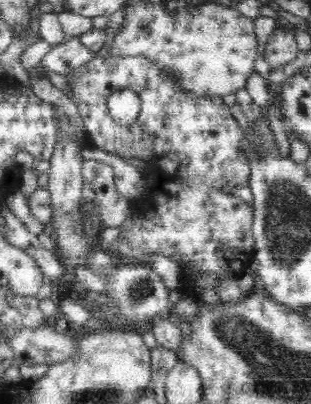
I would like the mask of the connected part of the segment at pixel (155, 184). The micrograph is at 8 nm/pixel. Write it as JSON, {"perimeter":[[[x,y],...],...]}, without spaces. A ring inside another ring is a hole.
{"perimeter":[[[114,55],[114,57],[108,56],[96,56],[94,59],[90,60],[88,63],[85,63],[83,66],[77,67],[74,70],[71,70],[68,75],[64,75],[61,79],[57,79],[58,83],[62,85],[66,93],[73,94],[75,97],[74,102],[78,106],[78,113],[82,116],[84,120],[84,126],[86,126],[86,133],[88,139],[91,141],[91,145],[95,147],[96,150],[102,150],[110,154],[114,154],[120,159],[126,157],[128,159],[135,158],[138,161],[143,163],[141,168],[138,168],[142,171],[142,177],[145,179],[145,186],[143,193],[134,200],[130,201],[131,210],[130,213],[138,214],[136,219],[133,219],[131,215],[126,217],[127,221],[121,226],[122,234],[121,236],[114,241],[112,244],[105,246],[107,251],[110,251],[112,254],[118,254],[122,256],[126,263],[128,264],[149,264],[148,253],[159,253],[165,256],[170,257],[170,259],[178,262],[181,267],[181,271],[184,277],[184,280],[187,282],[183,285],[183,289],[187,292],[187,297],[192,297],[199,303],[200,306],[204,307],[216,307],[216,305],[222,305],[222,300],[218,298],[218,294],[213,290],[213,285],[211,284],[211,279],[216,278],[219,280],[224,276],[232,279],[240,279],[242,273],[246,271],[246,268],[249,267],[250,261],[255,257],[254,251],[254,235],[252,235],[252,227],[254,224],[254,209],[250,207],[248,203],[245,203],[240,197],[235,197],[230,193],[225,193],[225,188],[228,187],[230,190],[238,186],[249,185],[249,179],[251,175],[251,163],[249,162],[249,151],[250,148],[254,148],[251,140],[248,139],[247,134],[242,126],[234,120],[230,110],[226,104],[222,101],[221,96],[216,97],[196,97],[191,93],[184,93],[183,89],[175,82],[175,79],[171,77],[171,73],[164,71],[160,65],[152,63],[147,57],[143,55],[136,55],[136,57],[120,57]],[[121,89],[130,89],[140,97],[140,113],[136,117],[136,121],[132,125],[122,127],[119,123],[116,123],[112,117],[108,115],[106,102],[107,97],[115,91],[120,91]],[[195,281],[198,281],[199,285],[203,287],[203,297],[197,298],[191,294]]]}

